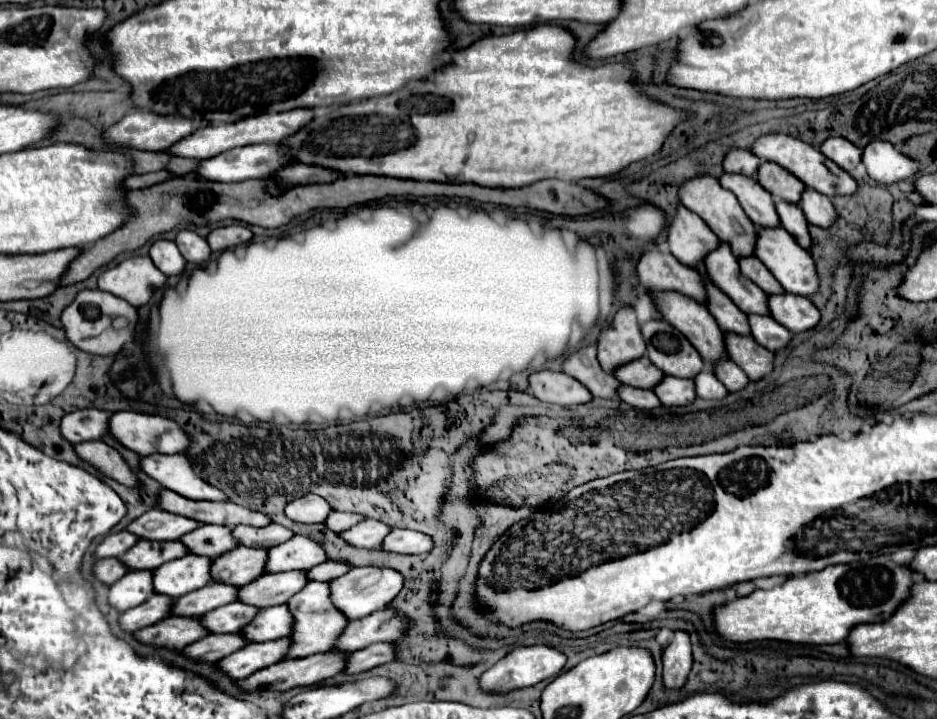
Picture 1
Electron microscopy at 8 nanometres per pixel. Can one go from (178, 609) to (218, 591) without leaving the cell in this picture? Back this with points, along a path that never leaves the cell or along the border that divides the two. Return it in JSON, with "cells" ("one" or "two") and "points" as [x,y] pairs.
{"cells":"one","points":[[195,611],[205,597]]}

